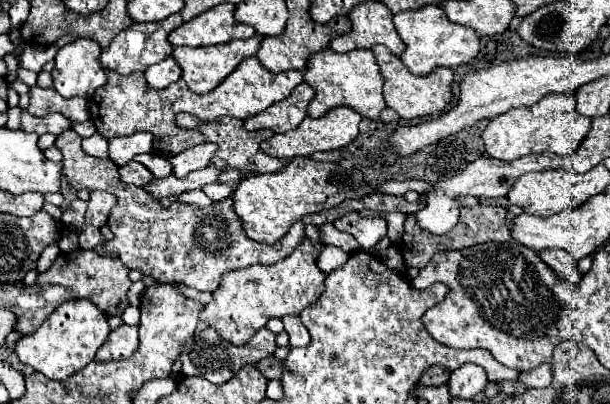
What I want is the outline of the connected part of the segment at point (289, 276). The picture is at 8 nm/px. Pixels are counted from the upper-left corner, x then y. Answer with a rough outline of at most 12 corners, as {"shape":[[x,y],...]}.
{"shape":[[322,243],[226,273],[206,321],[244,345],[324,293]]}

